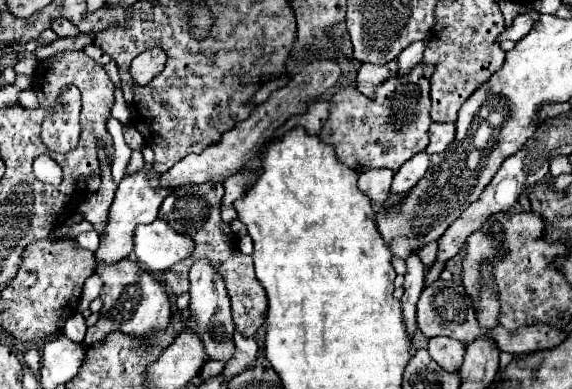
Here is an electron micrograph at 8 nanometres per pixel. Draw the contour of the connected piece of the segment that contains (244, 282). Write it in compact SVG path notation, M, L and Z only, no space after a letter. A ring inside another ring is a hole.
M211 181L205 185L189 185L189 187L183 185L181 189L173 189L169 193L169 197L165 197L165 201L159 209L159 217L163 221L167 221L177 233L191 237L195 243L195 249L189 255L189 259L179 261L173 269L159 273L159 279L161 279L161 283L165 283L165 289L169 293L179 297L189 291L189 277L187 275L189 275L191 265L195 261L199 261L201 257L205 257L207 261L211 261L215 271L227 283L235 329L243 337L253 337L255 331L263 325L267 297L265 297L265 289L261 287L261 283L255 277L251 255L243 255L239 251L237 235L231 231L231 225L221 219L221 199L223 199L223 183L219 183L219 181L217 183Z

